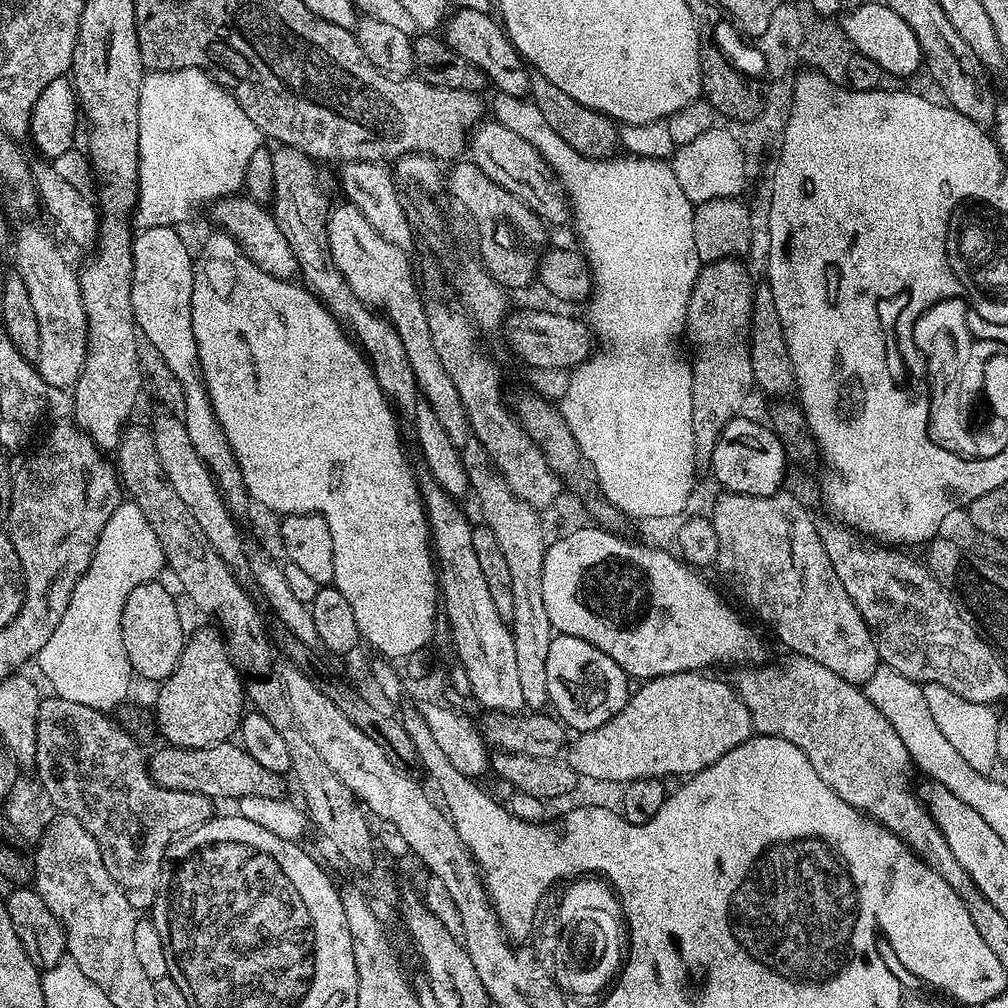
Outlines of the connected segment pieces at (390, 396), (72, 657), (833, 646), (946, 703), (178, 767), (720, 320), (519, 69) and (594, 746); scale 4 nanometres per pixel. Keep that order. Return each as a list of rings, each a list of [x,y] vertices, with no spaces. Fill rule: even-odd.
[[[281,147],[278,152],[278,168],[284,172],[288,172],[296,164],[296,240],[294,236],[294,251],[296,254],[297,265],[299,266],[299,275],[305,284],[305,287],[323,304],[326,305],[333,317],[345,320],[343,323],[356,335],[355,343],[362,349],[369,365],[371,375],[376,377],[376,382],[380,387],[381,393],[395,407],[400,407],[399,415],[401,417],[408,416],[414,418],[418,414],[418,406],[422,402],[422,397],[419,388],[416,387],[416,379],[410,370],[410,364],[406,358],[406,350],[402,346],[402,338],[398,338],[398,334],[394,330],[394,326],[381,313],[371,309],[367,304],[361,304],[359,300],[353,296],[351,290],[348,289],[348,284],[345,283],[341,276],[341,272],[330,264],[328,254],[328,213],[330,211],[330,203],[320,188],[320,172],[317,168],[317,163],[304,152],[297,152],[294,148]]]
[[[125,499],[110,514],[110,522],[102,526],[90,566],[76,580],[62,622],[58,622],[40,651],[40,672],[52,683],[55,695],[107,714],[127,701],[133,670],[130,658],[126,658],[126,646],[122,646],[122,606],[126,606],[126,598],[130,598],[134,586],[156,580],[165,568],[158,534],[154,534],[150,522],[146,522],[146,514],[138,510],[133,500]]]
[[[788,490],[778,491],[772,496],[747,496],[746,494],[726,491],[721,491],[719,495],[716,505],[713,506],[712,512],[710,511],[712,525],[718,533],[718,558],[715,567],[720,568],[725,582],[732,587],[733,594],[750,611],[757,612],[776,631],[777,638],[788,647],[789,653],[812,658],[814,662],[820,662],[822,666],[826,666],[826,670],[832,670],[834,674],[838,674],[843,680],[851,684],[857,686],[867,684],[868,679],[876,673],[876,669],[881,667],[880,655],[876,649],[876,639],[872,637],[872,631],[866,626],[862,614],[858,614],[854,602],[850,602],[850,594],[846,594],[846,590],[842,590],[842,582],[838,582],[838,578],[830,566],[830,558],[826,558],[826,550],[822,550],[822,542],[820,535],[816,532],[816,523],[814,516],[811,516],[812,512],[804,508],[802,503],[798,502],[798,499],[794,498]]]
[[[937,684],[923,685],[926,706],[930,706],[930,715],[934,718],[934,723],[938,730],[942,730],[942,735],[950,741],[950,746],[974,766],[974,770],[985,774],[995,773],[996,764],[1000,760],[998,754],[998,726],[1000,725],[1000,716],[995,707],[978,702],[970,702],[954,690],[946,690],[946,686]]]
[[[239,743],[211,744],[209,748],[163,747],[147,757],[147,765],[153,781],[166,790],[197,792],[216,802],[235,802],[247,796],[278,800],[285,795],[285,777],[254,762],[254,758],[250,758],[248,751],[241,748]]]
[[[739,259],[703,265],[688,303],[687,335],[696,343],[692,365],[692,425],[696,458],[711,461],[714,446],[726,426],[741,415],[748,391],[753,391],[748,329],[752,326],[754,280]]]
[[[460,8],[454,12],[447,17],[442,28],[444,43],[449,44],[462,58],[466,58],[466,62],[478,66],[478,70],[484,72],[496,92],[527,97],[530,88],[530,68],[519,50],[510,42],[503,23],[495,15],[487,16],[480,8]]]
[[[679,672],[666,674],[653,680],[643,681],[640,688],[629,695],[626,706],[610,722],[598,726],[589,732],[579,733],[575,737],[572,749],[566,757],[567,763],[579,775],[589,775],[590,778],[605,779],[608,782],[627,784],[638,778],[669,778],[680,776],[687,778],[709,768],[722,754],[734,750],[742,742],[753,735],[752,719],[746,706],[736,695],[736,689],[731,683],[723,684],[715,680],[712,674],[699,672]]]

